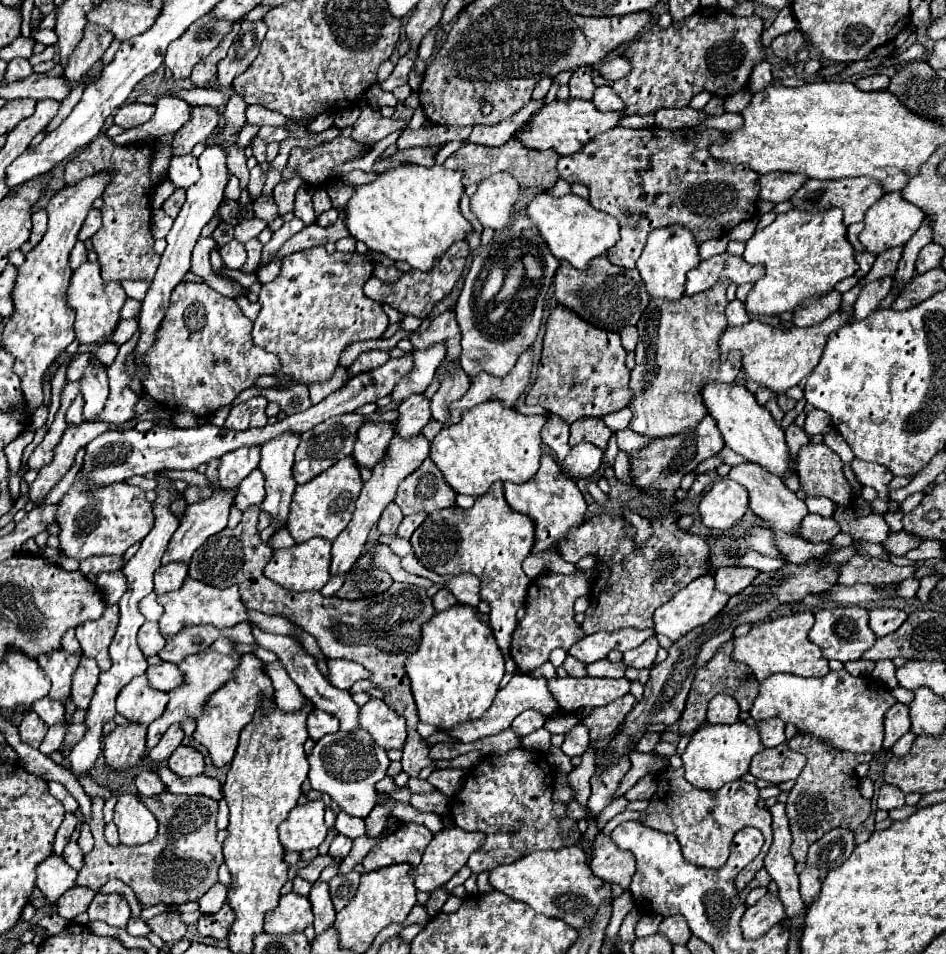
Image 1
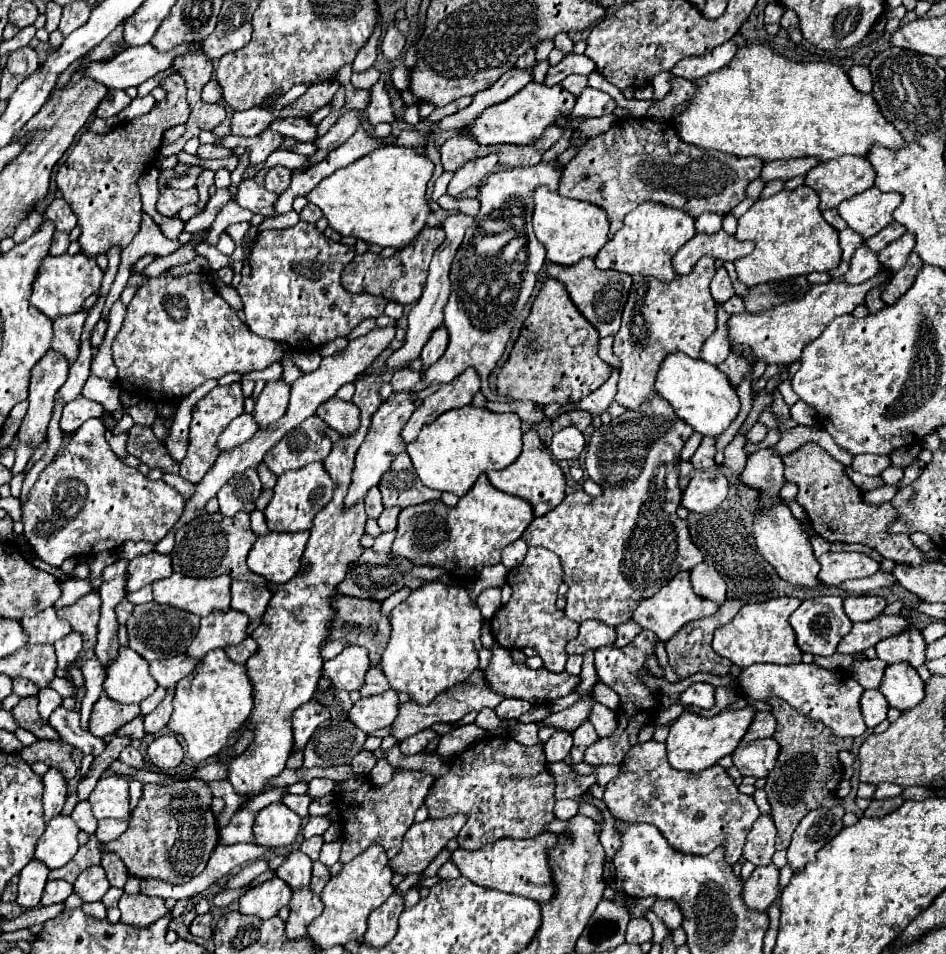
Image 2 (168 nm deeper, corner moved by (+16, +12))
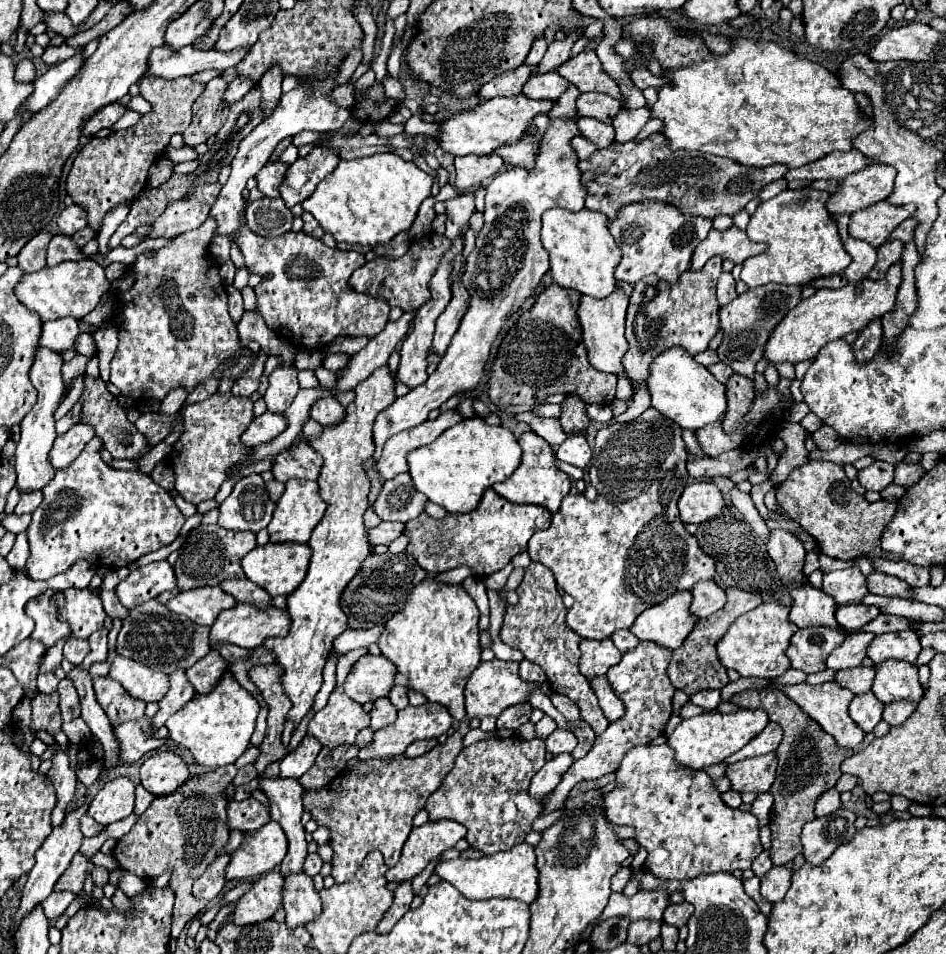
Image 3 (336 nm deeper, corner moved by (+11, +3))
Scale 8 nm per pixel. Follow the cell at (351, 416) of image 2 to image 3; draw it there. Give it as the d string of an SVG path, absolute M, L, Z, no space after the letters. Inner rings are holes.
M329 395L329 397L317 399L317 403L313 403L309 415L311 415L311 419L315 419L317 423L321 423L323 427L327 427L327 425L337 425L337 423L341 423L341 419L345 417L345 407L339 405L339 401Z

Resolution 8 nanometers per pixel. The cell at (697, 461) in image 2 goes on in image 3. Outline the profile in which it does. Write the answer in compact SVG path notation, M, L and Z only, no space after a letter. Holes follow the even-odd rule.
M731 375L725 383L725 395L727 395L727 415L723 421L725 431L735 431L745 411L749 411L755 395L755 385L751 379L745 379L743 375Z

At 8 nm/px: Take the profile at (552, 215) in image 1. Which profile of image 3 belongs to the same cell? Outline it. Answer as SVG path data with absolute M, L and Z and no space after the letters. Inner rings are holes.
M549 209L543 213L541 243L549 253L549 271L559 287L575 289L581 295L595 299L603 299L615 291L617 281L613 273L621 261L621 249L615 245L605 221L605 215L589 209L581 209L577 213L565 209Z

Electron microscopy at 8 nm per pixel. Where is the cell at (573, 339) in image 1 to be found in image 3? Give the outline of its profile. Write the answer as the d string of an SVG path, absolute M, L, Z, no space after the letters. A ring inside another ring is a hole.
M551 283L503 337L489 373L489 399L495 405L521 405L553 393L577 393L585 403L611 405L617 377L595 371L587 359L577 319L581 293Z

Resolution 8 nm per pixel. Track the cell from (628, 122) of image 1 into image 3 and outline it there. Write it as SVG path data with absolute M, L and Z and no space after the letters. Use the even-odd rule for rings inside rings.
M537 115L537 119L533 119L533 123L529 123L529 131L525 131L525 135L515 145L499 147L495 153L499 157L503 157L507 167L521 165L525 169L533 169L533 165L535 165L535 151L539 147L543 131L547 129L547 123L549 123L547 115Z

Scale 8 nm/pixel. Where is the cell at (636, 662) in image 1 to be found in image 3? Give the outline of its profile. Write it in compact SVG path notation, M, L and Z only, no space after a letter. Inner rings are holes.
M629 629L615 631L615 635L611 637L611 641L615 643L615 647L617 647L621 653L635 649L635 647L637 647L637 643L639 643L639 639L637 639L637 637L635 637L635 635L633 635Z

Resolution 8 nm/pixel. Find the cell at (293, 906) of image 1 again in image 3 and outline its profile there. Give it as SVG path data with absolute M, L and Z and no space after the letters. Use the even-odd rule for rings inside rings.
M271 871L257 879L251 889L235 903L233 923L251 925L273 917L273 913L281 907L281 885L283 877L279 871Z

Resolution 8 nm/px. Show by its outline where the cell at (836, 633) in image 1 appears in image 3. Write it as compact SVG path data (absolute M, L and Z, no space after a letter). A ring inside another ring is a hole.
M807 627L799 629L787 647L787 657L793 669L805 673L819 673L825 669L825 657L845 639L843 631L829 627Z

